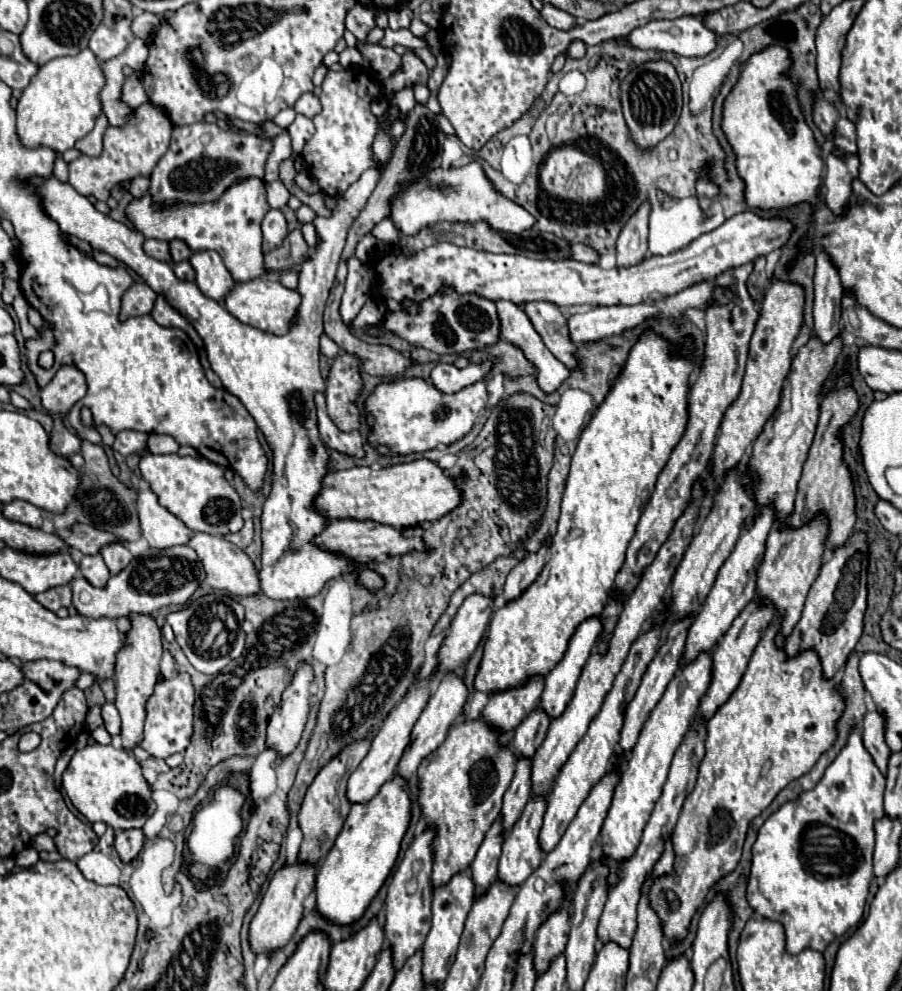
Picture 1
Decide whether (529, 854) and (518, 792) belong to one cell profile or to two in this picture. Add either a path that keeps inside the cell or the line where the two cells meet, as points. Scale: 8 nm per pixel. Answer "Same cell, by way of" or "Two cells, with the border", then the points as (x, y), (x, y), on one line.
Two cells, with the border (505, 832), (509, 832), (511, 827), (515, 826), (525, 805), (533, 797)

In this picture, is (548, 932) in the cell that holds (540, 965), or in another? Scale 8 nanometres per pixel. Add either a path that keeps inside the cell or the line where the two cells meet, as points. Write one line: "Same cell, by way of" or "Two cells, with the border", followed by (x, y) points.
Same cell, by way of (539, 962)

